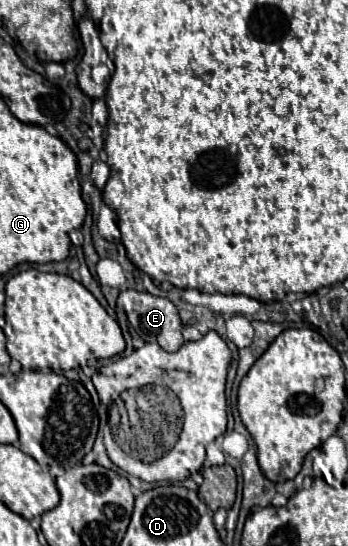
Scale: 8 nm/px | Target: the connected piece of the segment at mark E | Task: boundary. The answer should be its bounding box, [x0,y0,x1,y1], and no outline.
[118,289,182,353]

